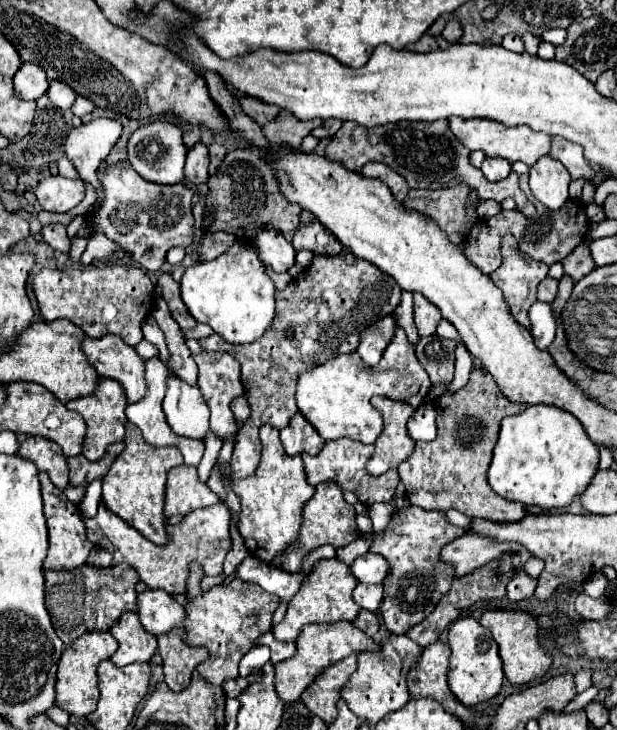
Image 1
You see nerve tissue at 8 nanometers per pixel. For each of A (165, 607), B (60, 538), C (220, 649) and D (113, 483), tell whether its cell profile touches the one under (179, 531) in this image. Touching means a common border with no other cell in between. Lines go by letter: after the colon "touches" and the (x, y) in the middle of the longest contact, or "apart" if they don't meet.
A: touches (161, 589)
B: touches (85, 532)
C: touches (188, 572)
D: touches (137, 529)

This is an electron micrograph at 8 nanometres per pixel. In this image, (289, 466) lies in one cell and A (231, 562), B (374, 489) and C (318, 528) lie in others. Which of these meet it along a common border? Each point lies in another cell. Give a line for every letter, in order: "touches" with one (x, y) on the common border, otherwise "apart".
A: touches (242, 537)
B: touches (305, 472)
C: touches (300, 525)

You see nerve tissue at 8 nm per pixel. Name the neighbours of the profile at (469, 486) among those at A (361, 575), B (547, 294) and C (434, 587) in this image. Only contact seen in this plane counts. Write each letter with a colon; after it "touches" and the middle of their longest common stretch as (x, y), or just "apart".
A: apart
B: apart
C: touches (428, 509)

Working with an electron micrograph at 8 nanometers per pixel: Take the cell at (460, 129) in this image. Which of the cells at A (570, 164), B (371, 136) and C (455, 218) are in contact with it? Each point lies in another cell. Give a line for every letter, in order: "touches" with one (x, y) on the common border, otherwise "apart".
A: touches (550, 145)
B: touches (457, 137)
C: apart

